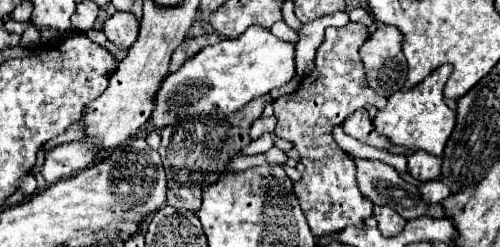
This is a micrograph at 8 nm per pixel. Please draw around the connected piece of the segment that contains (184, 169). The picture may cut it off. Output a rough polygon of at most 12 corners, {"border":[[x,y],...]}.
{"border":[[271,96],[233,114],[161,130],[167,204],[199,210],[201,190],[249,144]]}

